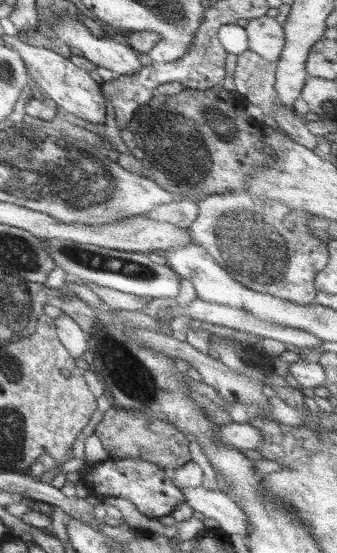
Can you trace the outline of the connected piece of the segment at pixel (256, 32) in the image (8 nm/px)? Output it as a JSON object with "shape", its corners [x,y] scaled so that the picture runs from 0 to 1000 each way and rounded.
{"shape":[[[745,33],[727,47],[733,61],[733,90],[769,98],[792,112],[822,112],[846,80],[840,51],[816,40],[816,33]]]}

